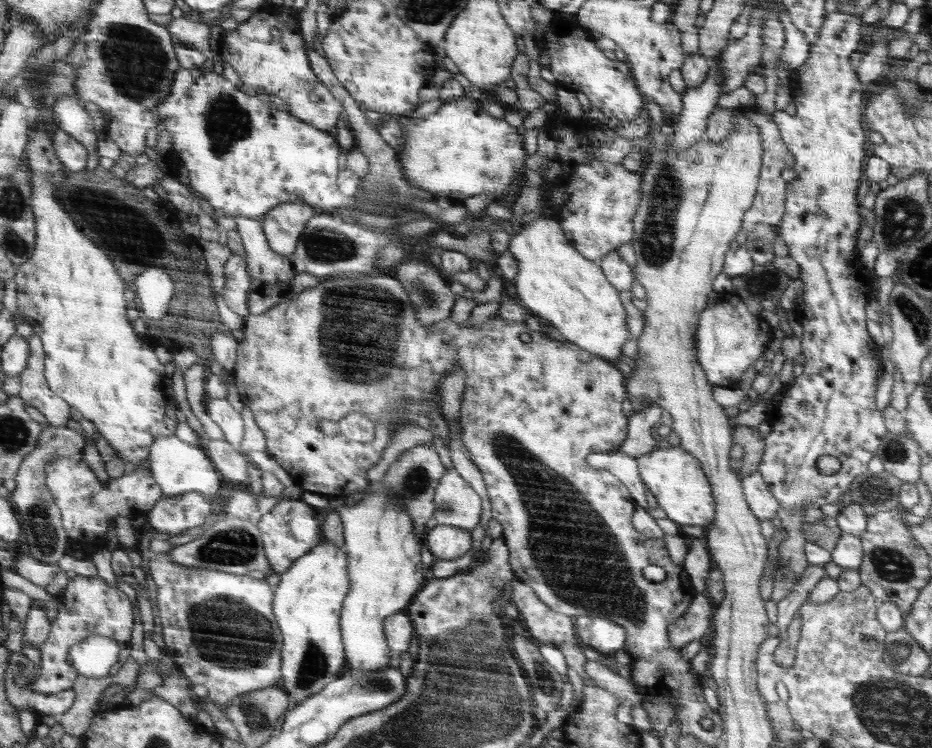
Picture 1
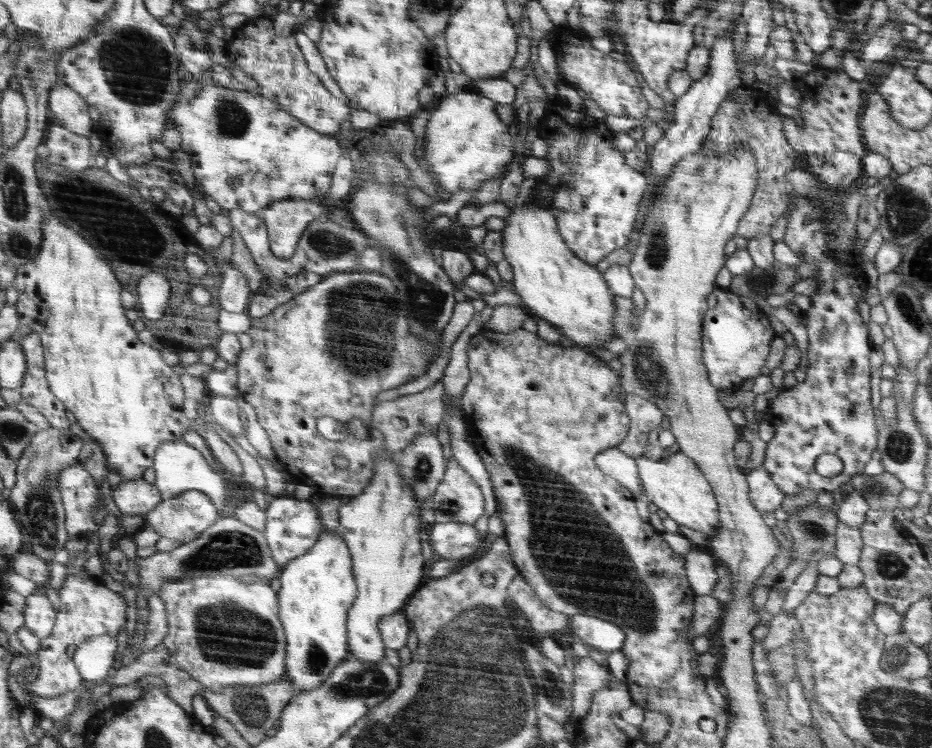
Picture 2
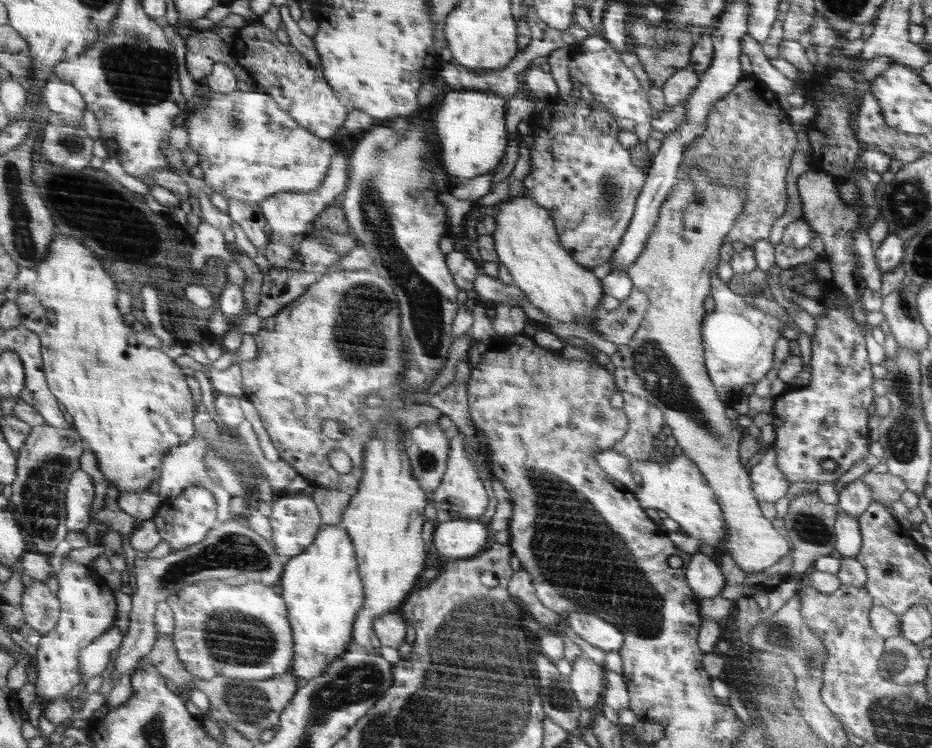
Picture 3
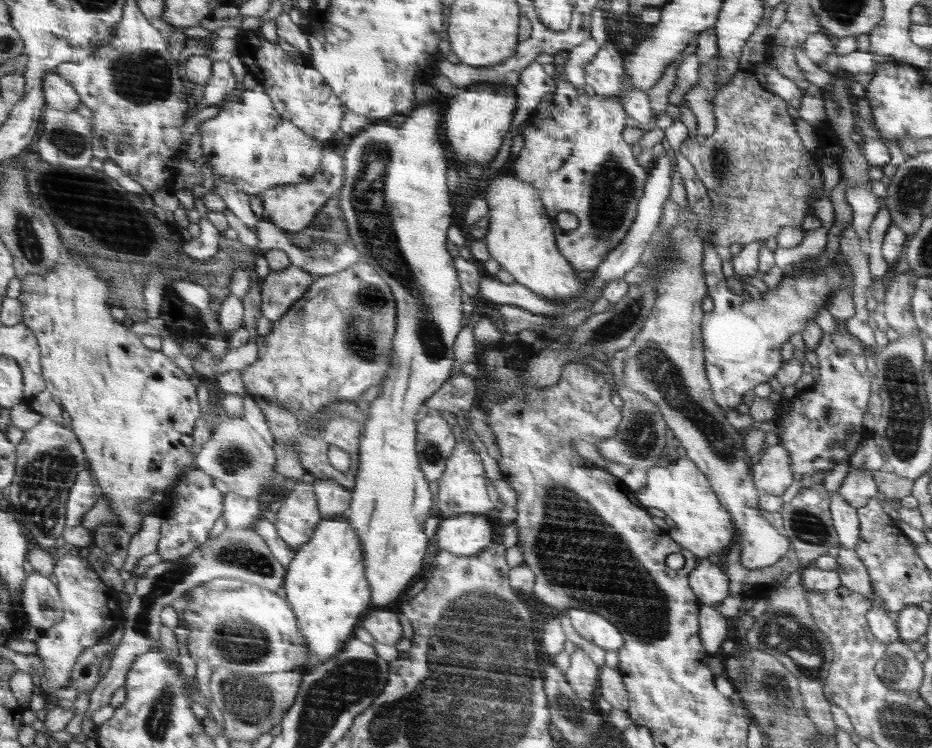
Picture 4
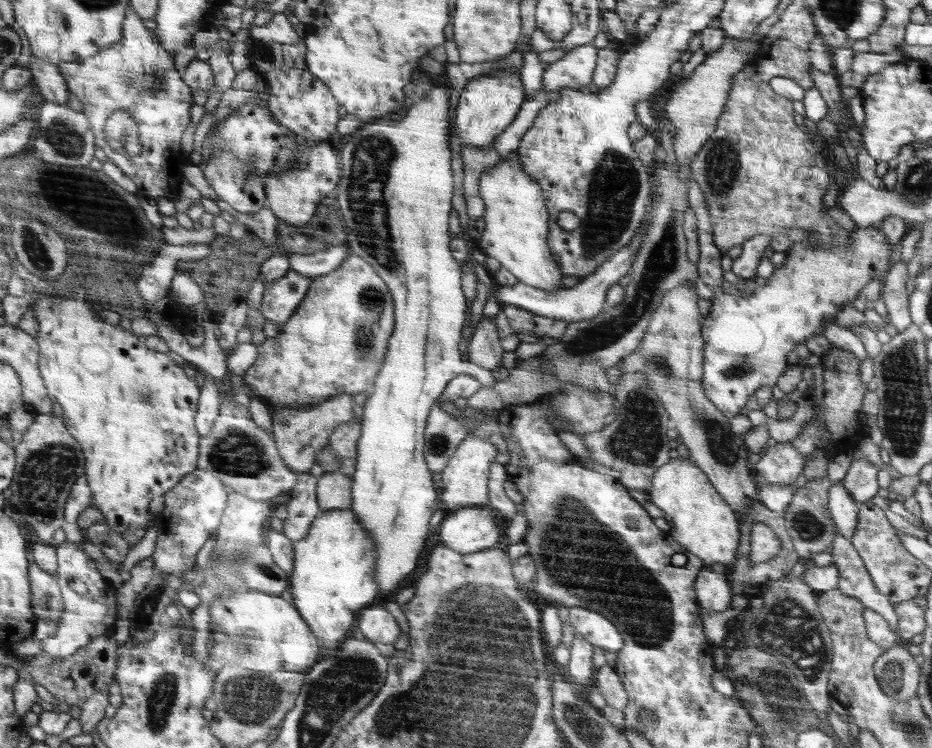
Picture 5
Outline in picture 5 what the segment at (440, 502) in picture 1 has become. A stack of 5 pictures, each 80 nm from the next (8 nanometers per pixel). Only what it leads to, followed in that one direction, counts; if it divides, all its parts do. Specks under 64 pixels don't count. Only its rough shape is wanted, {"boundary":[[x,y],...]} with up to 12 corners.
{"boundary":[[469,436],[441,472],[442,510],[492,508],[500,451]]}

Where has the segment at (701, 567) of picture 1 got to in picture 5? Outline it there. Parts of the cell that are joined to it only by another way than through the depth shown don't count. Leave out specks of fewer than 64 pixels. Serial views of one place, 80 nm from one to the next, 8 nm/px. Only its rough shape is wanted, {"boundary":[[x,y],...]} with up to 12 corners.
{"boundary":[[701,569],[696,582],[702,609],[724,612],[730,606],[726,574]]}

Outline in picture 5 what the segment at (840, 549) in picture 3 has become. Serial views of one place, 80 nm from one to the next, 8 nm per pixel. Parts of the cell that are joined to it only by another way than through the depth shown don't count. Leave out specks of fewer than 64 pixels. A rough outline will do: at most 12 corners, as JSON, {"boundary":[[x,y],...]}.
{"boundary":[[843,482],[829,489],[828,508],[836,530],[852,542],[859,503]]}

